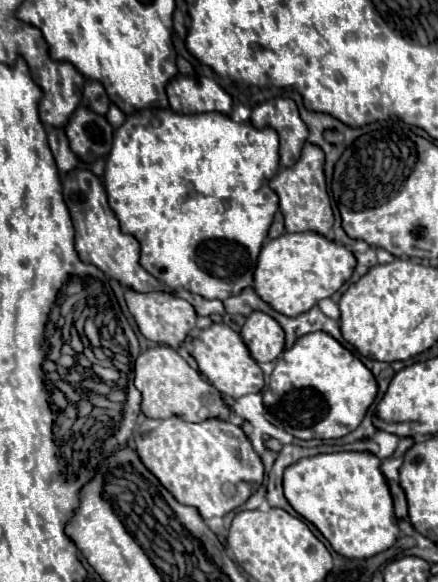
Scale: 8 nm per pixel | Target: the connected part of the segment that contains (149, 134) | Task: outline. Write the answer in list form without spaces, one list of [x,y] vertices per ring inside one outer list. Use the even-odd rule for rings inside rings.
[[[143,110],[127,116],[125,124],[115,132],[115,142],[113,150],[107,158],[103,182],[109,198],[109,206],[115,212],[121,232],[131,234],[139,240],[141,244],[141,260],[139,264],[155,276],[161,284],[171,286],[171,288],[185,288],[193,294],[199,294],[207,300],[227,300],[229,296],[237,296],[245,290],[245,286],[253,284],[253,272],[257,268],[257,256],[259,250],[269,234],[269,228],[273,224],[273,216],[279,210],[279,196],[269,188],[269,180],[277,174],[279,170],[279,138],[273,128],[263,128],[257,130],[249,122],[235,122],[229,115],[219,114],[219,112],[207,112],[207,114],[177,114],[173,110]],[[211,240],[229,240],[235,242],[235,248],[197,248],[205,246]]]

